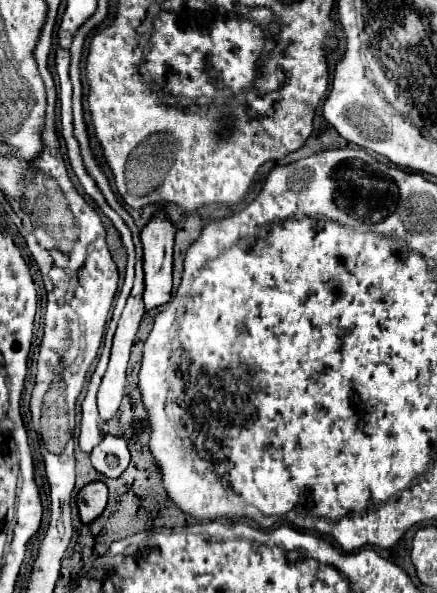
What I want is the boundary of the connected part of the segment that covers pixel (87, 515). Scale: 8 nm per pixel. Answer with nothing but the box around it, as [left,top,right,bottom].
[79,482,107,524]

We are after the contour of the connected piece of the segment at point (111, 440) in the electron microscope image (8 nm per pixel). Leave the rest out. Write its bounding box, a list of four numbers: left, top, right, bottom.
[91,434,129,478]

